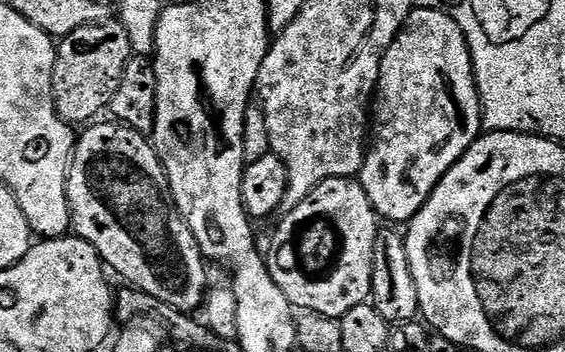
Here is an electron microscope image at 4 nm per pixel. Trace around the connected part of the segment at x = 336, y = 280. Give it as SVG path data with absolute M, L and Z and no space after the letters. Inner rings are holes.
M330 178L325 180L305 200L301 200L301 204L297 204L297 208L286 211L282 216L284 218L280 220L279 227L276 228L275 235L271 238L271 251L266 251L265 257L267 267L277 284L277 288L281 288L281 292L285 292L285 296L291 302L292 307L299 312L308 310L309 312L317 312L321 316L340 319L345 316L345 312L349 312L349 308L364 305L371 298L373 256L375 255L375 241L381 229L381 222L375 210L371 207L369 196L363 191L358 181L355 178Z

